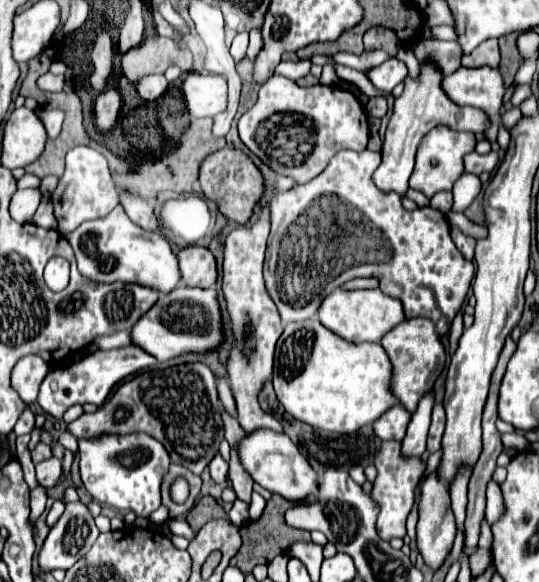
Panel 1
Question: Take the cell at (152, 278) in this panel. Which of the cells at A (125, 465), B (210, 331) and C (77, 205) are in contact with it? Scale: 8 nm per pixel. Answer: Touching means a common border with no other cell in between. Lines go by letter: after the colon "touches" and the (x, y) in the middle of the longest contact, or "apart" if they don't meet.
A: apart
B: touches (170, 291)
C: touches (86, 221)

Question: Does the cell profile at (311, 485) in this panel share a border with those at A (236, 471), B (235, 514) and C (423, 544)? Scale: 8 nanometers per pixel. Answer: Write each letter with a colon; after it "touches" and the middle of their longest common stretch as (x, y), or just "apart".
A: touches (244, 468)
B: apart
C: apart

